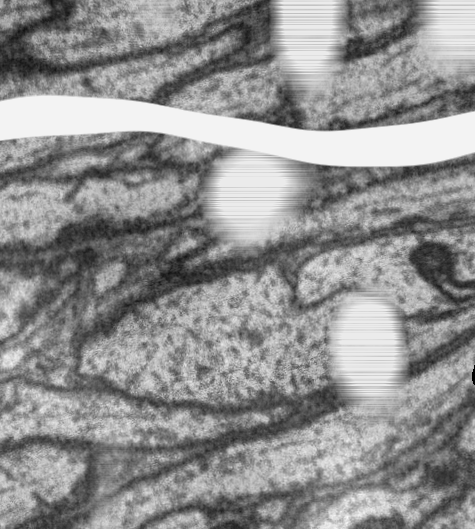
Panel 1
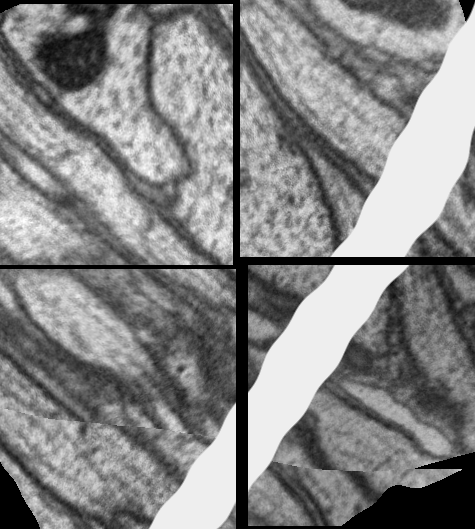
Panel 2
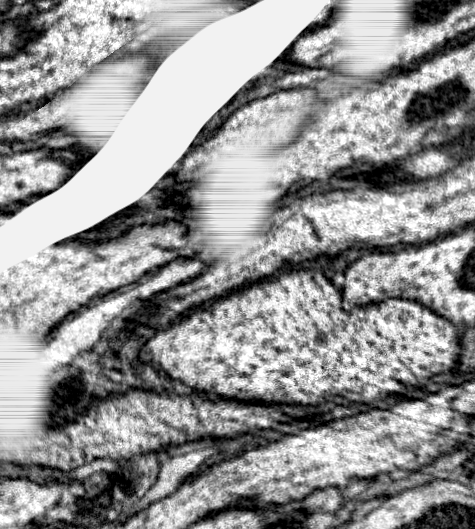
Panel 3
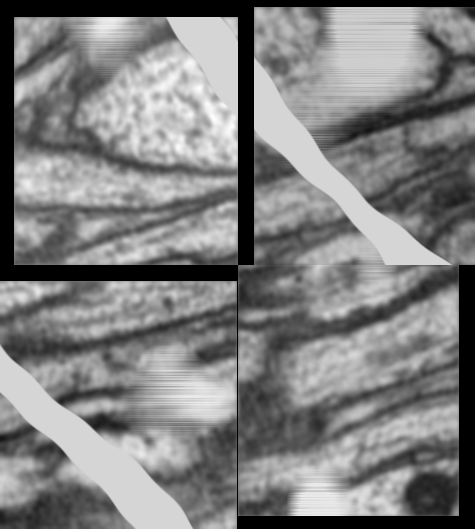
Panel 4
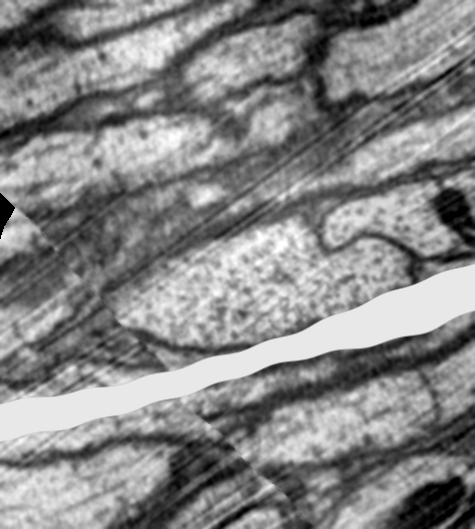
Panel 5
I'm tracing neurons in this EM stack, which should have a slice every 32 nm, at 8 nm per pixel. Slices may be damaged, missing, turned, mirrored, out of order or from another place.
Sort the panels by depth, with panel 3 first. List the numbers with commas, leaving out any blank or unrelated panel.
3, 2, 4, 1, 5

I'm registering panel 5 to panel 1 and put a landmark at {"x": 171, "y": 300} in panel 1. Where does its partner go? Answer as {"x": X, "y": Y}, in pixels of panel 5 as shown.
{"x": 203, "y": 256}

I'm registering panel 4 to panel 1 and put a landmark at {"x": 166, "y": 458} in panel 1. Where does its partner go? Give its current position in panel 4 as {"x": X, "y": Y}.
{"x": 151, "y": 217}

